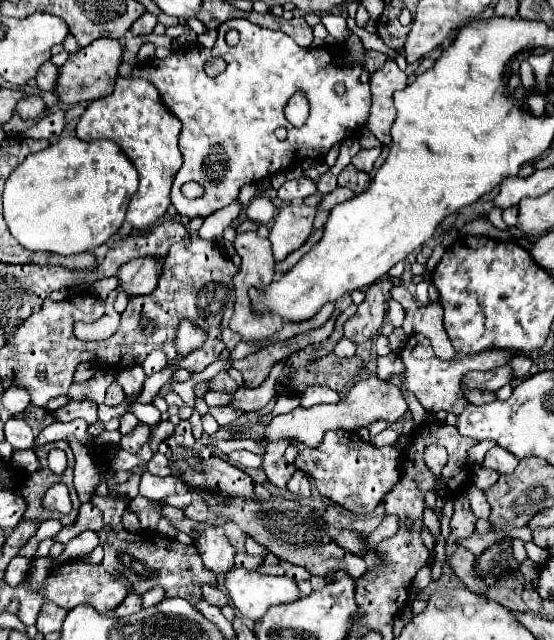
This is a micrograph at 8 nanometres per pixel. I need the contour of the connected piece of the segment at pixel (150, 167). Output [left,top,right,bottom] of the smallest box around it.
[76,78,182,232]

